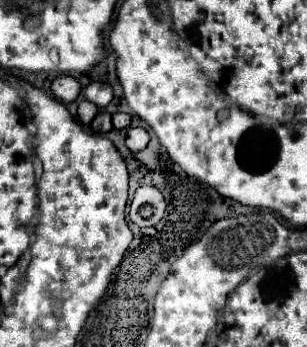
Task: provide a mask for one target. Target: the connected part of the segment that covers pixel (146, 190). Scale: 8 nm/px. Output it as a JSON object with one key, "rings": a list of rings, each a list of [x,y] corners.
{"rings":[[[140,187],[132,199],[132,209],[128,217],[138,227],[152,227],[162,219],[164,209],[164,197],[156,187]]]}

